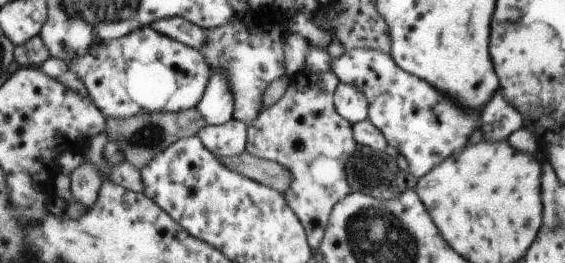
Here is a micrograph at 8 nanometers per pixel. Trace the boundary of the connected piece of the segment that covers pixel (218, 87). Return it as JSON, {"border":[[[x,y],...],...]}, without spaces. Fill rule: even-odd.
{"border":[[[216,70],[213,73],[207,96],[198,109],[211,125],[223,125],[234,118],[235,98],[226,72]]]}

